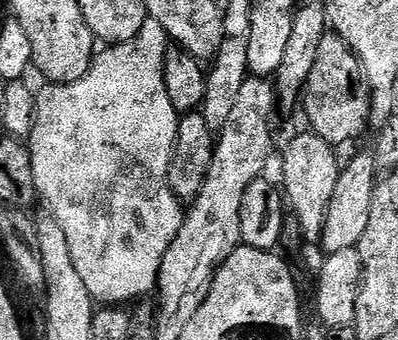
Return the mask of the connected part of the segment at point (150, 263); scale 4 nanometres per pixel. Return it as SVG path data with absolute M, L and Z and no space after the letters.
M147 18L144 26L140 26L140 34L123 44L107 47L106 52L99 51L90 65L88 74L71 84L50 84L43 92L37 93L38 109L34 115L34 129L28 138L30 157L32 158L32 174L34 185L41 203L46 203L49 215L60 222L64 230L64 238L68 238L68 247L72 250L72 263L76 266L76 274L88 288L88 294L102 306L122 306L125 300L134 300L137 296L146 296L158 287L160 266L164 262L164 254L168 254L168 246L172 246L172 238L180 234L180 226L184 215L184 204L175 198L170 189L168 174L170 159L174 153L176 130L180 113L174 109L168 98L168 90L164 86L164 58L168 47L168 37L160 22Z

